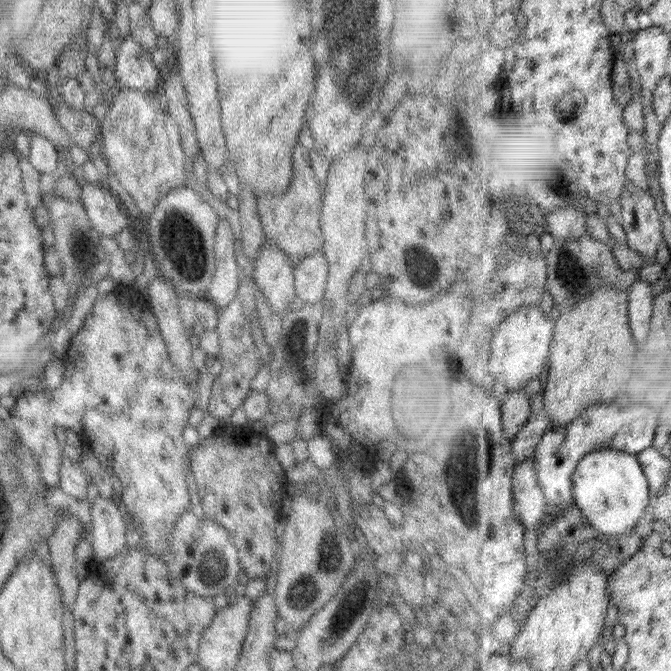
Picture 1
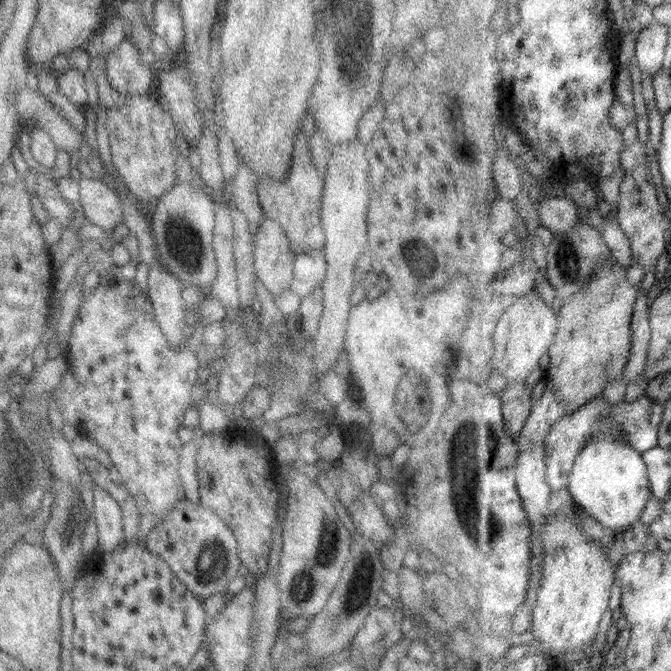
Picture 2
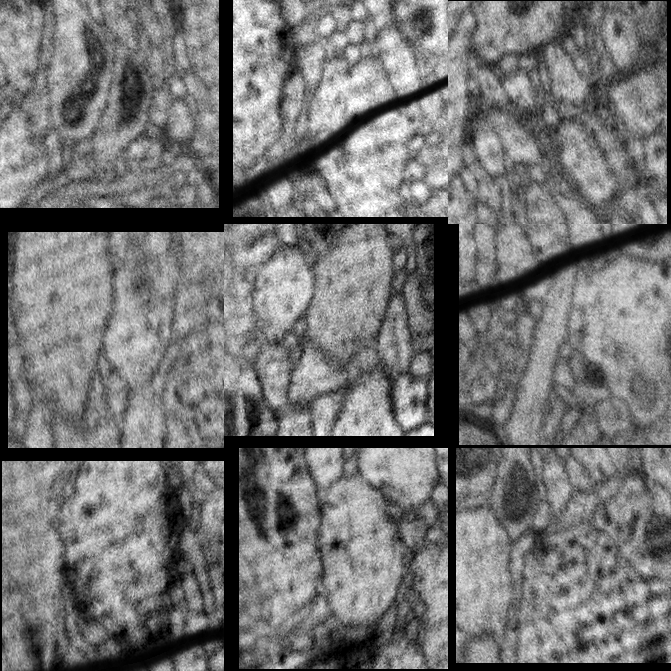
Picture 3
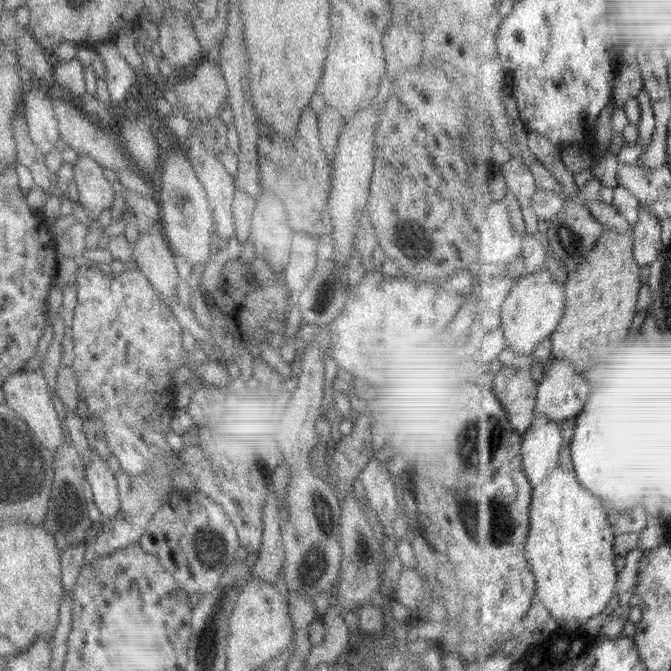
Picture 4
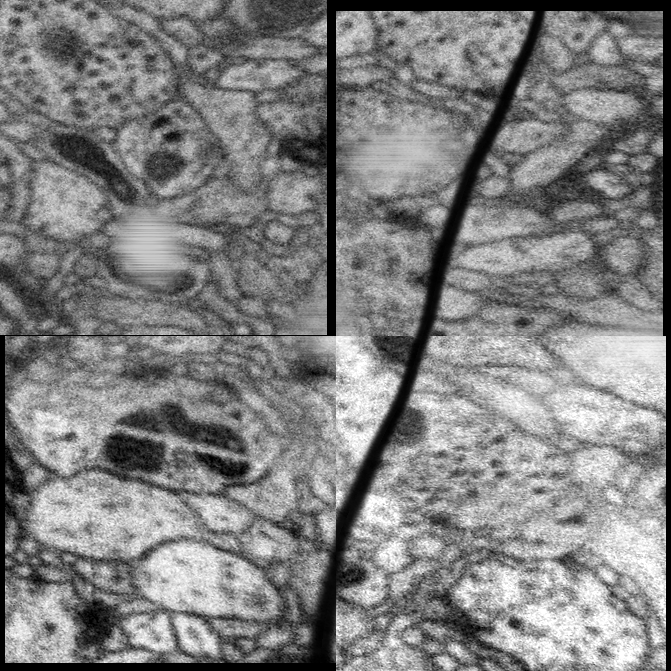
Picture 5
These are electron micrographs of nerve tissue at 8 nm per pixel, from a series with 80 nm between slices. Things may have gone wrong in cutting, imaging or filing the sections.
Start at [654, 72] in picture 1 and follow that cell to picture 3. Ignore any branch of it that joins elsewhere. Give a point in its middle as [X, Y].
[215, 507]

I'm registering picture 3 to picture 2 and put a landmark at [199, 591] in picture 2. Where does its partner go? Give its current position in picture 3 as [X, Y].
[651, 574]

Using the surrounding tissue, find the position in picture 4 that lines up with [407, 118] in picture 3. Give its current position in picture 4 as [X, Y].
[180, 364]

